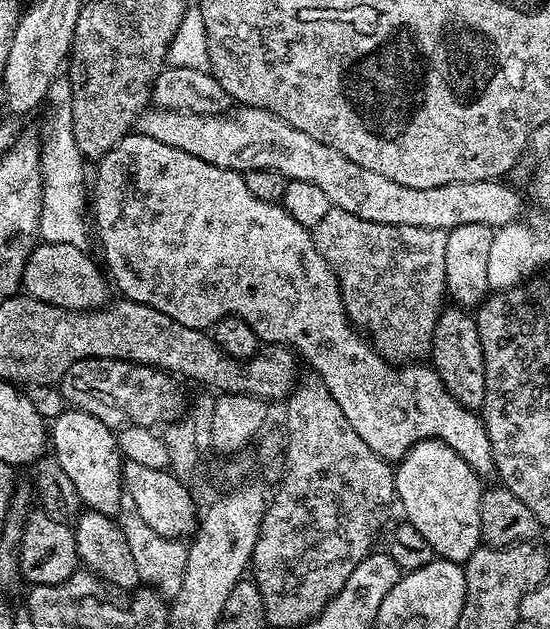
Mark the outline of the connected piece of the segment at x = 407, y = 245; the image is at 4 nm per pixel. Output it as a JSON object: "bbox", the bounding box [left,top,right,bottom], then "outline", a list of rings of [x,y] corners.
{"bbox":[311,207,448,366],"outline":[[[329,207],[326,218],[311,229],[312,241],[326,258],[342,294],[344,309],[353,325],[370,341],[385,360],[403,366],[424,362],[431,357],[434,330],[446,307],[446,242],[448,232],[442,228],[390,226],[358,218],[341,208]]]}

